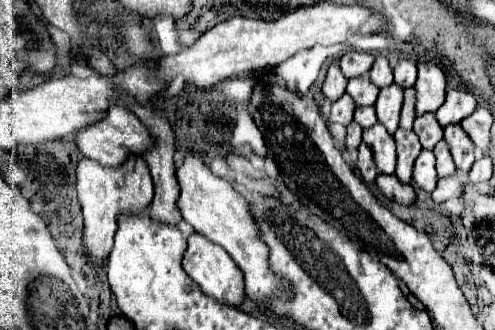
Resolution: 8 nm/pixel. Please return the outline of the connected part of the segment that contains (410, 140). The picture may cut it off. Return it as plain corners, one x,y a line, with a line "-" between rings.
398,128
396,134
396,146
398,146
398,164
396,164
396,176
400,182
410,184
412,180
412,166
414,160
418,158
422,146
418,142
418,136
414,134
414,130
402,130

